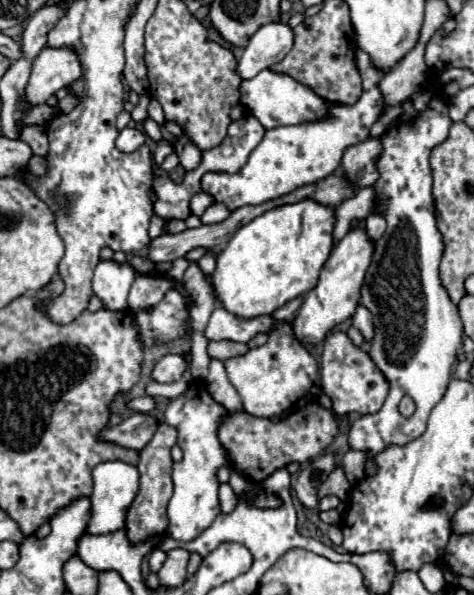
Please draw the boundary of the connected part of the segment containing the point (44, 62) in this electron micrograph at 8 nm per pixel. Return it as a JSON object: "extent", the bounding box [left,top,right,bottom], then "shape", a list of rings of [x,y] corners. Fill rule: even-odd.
{"extent":[24,47,82,107],"shape":[[[44,47],[32,65],[32,75],[26,83],[24,99],[30,103],[30,107],[42,105],[58,89],[72,85],[72,81],[78,81],[80,77],[82,69],[74,53],[68,53],[68,49]]]}

